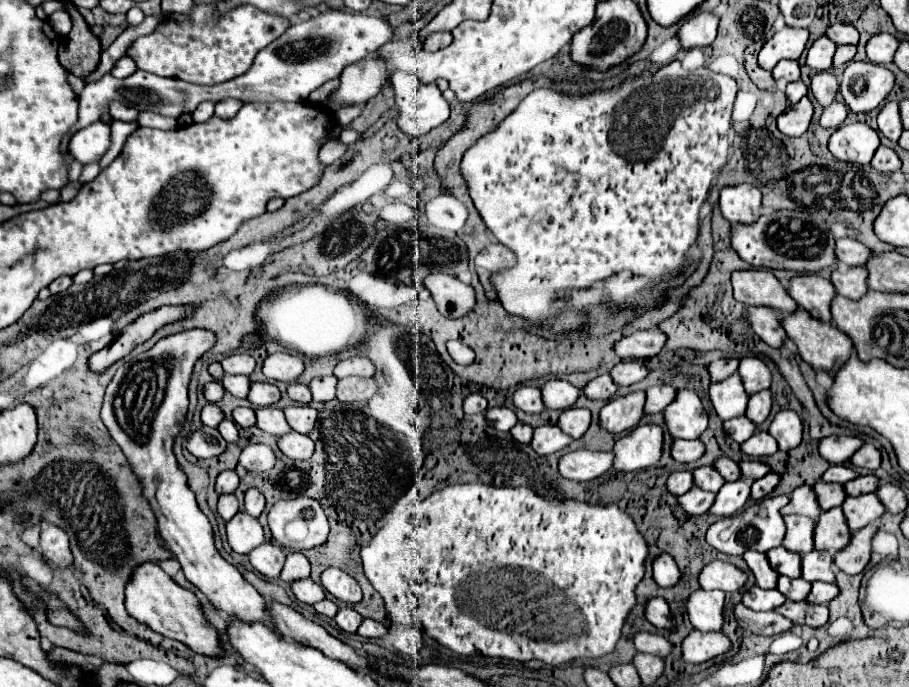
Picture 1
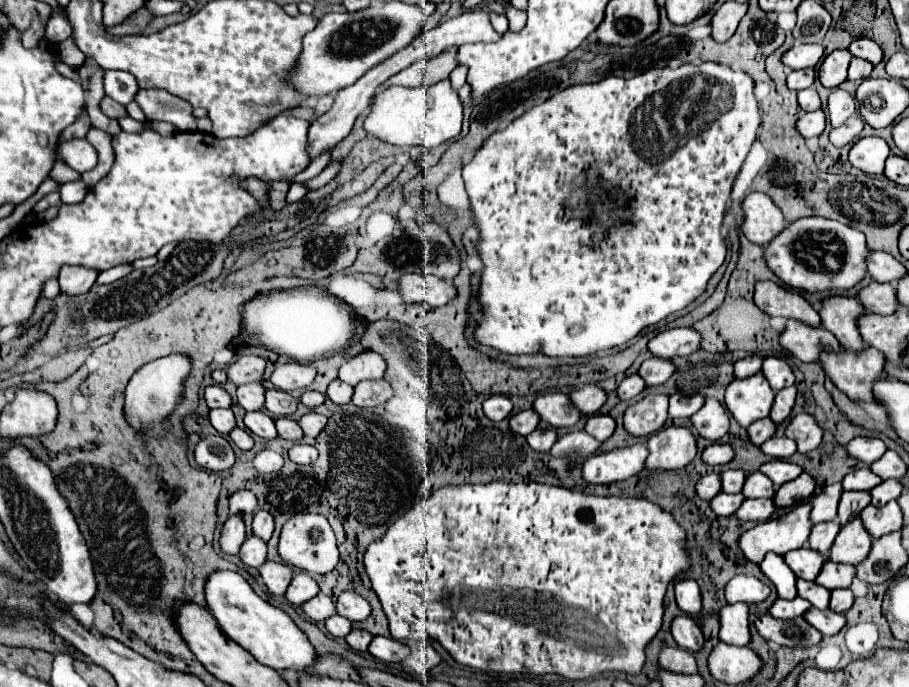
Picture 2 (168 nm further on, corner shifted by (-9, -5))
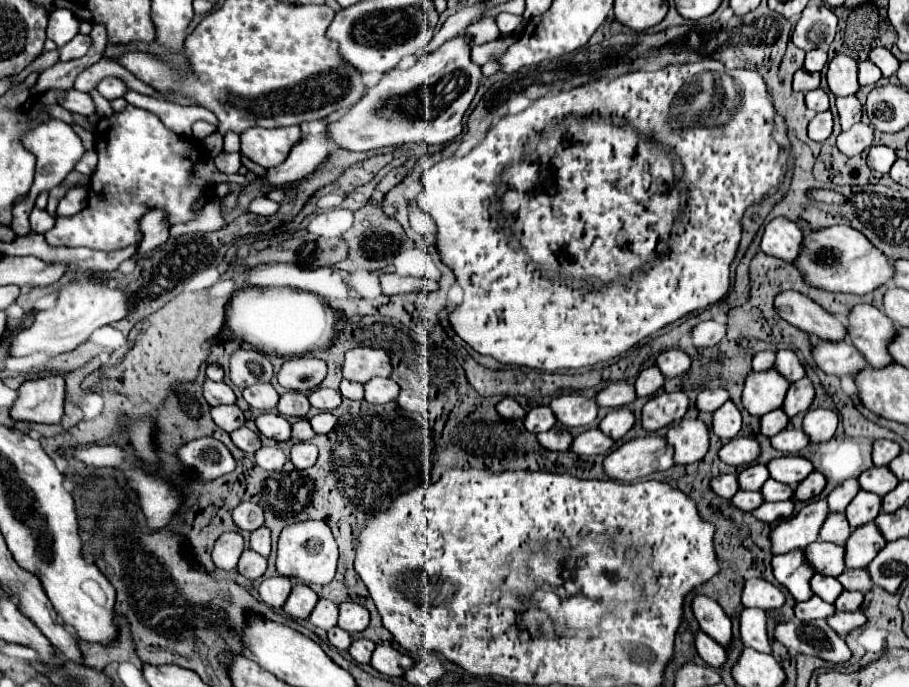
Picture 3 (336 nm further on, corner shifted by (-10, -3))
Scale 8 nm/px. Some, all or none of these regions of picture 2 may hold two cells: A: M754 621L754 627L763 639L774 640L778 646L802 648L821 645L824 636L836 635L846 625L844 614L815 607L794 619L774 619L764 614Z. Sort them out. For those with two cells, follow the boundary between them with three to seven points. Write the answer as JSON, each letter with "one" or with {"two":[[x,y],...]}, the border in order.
{"A":{"two":[[802,615],[810,625],[824,635]]}}

